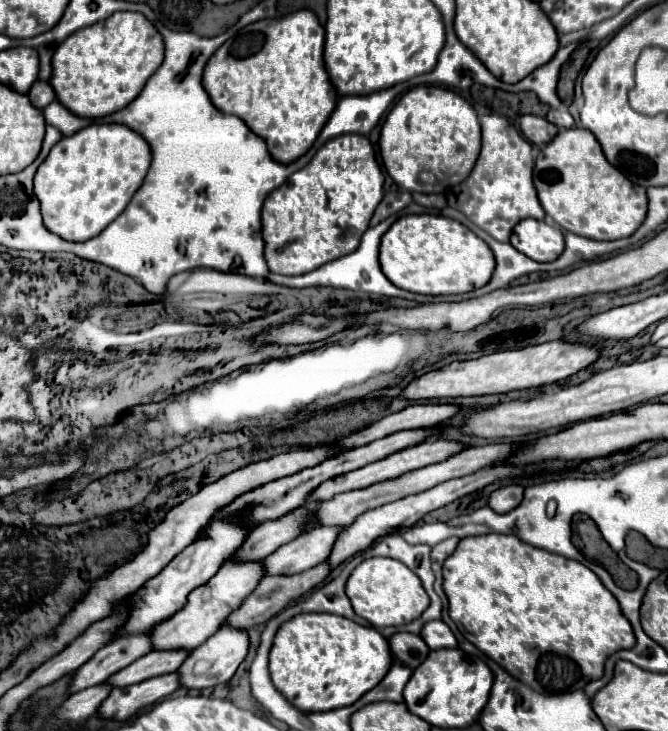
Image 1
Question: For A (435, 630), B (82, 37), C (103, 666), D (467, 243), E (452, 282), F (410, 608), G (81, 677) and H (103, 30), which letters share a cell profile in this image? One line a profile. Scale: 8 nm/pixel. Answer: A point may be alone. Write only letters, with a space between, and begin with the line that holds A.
A
B H
C G
D E
F

